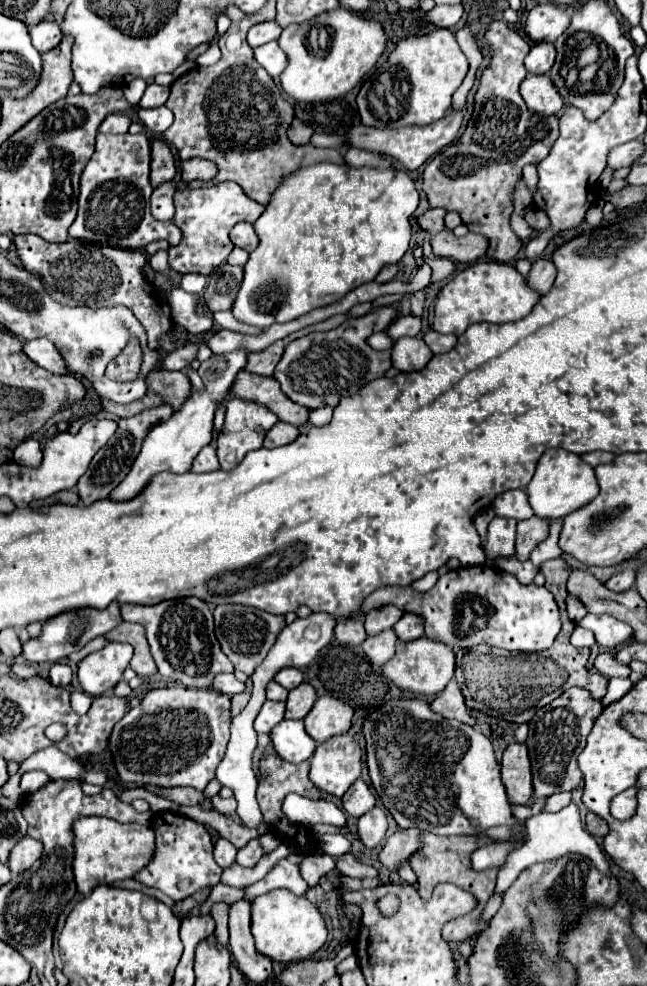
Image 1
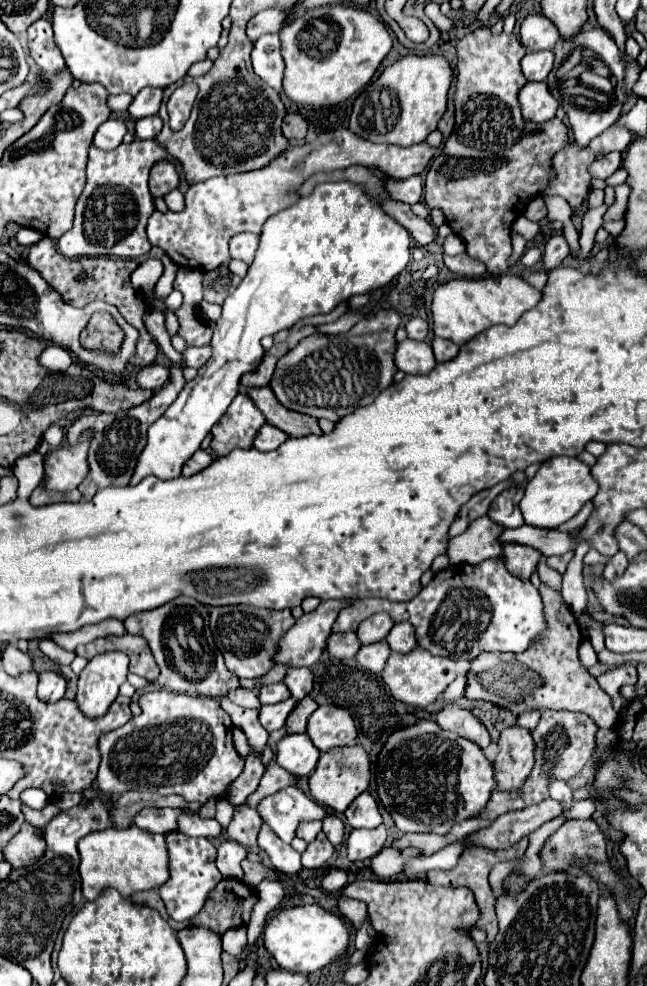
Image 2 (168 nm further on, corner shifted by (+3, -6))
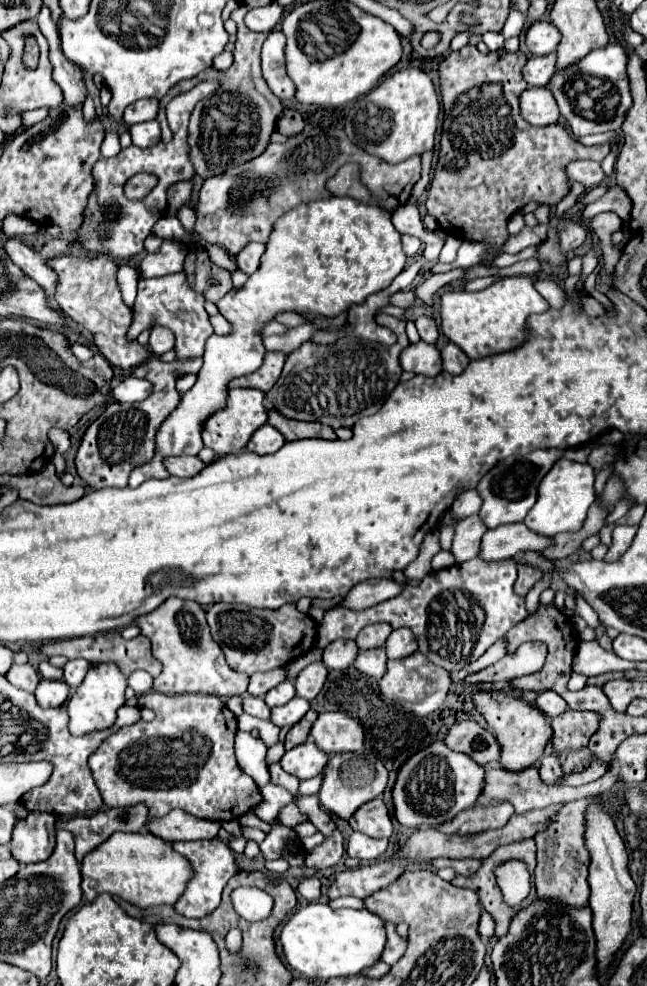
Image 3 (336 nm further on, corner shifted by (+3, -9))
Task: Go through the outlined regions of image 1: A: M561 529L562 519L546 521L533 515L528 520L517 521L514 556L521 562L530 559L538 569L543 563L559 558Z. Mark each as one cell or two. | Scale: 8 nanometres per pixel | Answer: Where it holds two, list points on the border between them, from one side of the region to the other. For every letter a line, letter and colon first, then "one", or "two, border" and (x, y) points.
A: two, border (549, 521), (548, 534), (529, 555), (530, 558)

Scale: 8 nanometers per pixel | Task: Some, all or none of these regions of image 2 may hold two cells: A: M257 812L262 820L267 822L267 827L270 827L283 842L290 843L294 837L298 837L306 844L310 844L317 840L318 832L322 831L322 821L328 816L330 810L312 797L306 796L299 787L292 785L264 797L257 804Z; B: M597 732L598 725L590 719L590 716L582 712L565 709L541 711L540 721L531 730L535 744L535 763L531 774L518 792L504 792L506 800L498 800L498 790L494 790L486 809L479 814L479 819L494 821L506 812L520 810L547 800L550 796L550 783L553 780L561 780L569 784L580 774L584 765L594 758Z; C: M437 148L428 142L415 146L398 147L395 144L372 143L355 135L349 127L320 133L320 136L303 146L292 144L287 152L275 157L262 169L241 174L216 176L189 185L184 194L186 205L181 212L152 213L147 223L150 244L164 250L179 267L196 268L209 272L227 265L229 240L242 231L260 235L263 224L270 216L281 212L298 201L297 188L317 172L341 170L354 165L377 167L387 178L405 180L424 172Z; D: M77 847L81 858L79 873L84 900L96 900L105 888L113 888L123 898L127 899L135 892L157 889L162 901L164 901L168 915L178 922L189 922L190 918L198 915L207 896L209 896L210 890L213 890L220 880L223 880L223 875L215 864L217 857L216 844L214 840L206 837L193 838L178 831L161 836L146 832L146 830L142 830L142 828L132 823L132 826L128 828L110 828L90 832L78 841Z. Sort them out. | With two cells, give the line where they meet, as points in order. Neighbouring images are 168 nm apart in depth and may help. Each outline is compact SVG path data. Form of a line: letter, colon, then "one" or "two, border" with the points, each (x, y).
A: two, border (321, 821), (304, 821), (295, 830), (296, 836)
B: one
C: one
D: two, border (165, 836), (164, 843), (168, 857), (169, 875), (156, 888)

